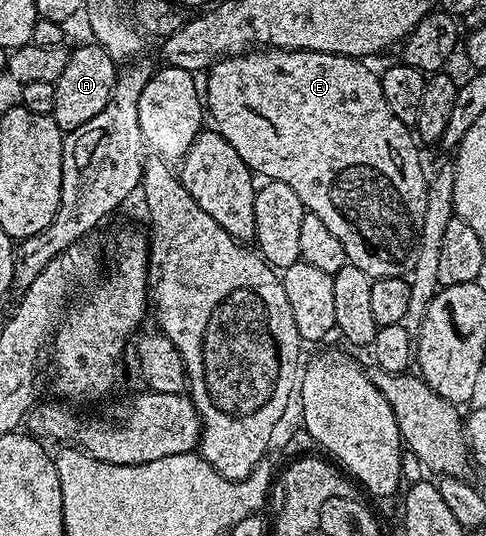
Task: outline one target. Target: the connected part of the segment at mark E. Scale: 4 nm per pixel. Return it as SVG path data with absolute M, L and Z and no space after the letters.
M265 47L262 49L252 49L245 51L241 55L232 55L226 59L220 59L218 63L212 63L206 72L207 87L205 83L205 107L215 118L213 123L214 130L221 133L221 137L225 137L225 141L229 141L229 145L233 145L233 149L237 149L237 154L241 157L241 161L245 161L247 168L256 176L262 177L264 180L270 181L276 179L285 185L289 185L289 189L293 189L293 193L297 193L297 197L301 197L304 208L310 214L321 217L321 221L325 221L325 225L329 230L337 236L337 241L341 241L345 245L345 253L347 261L353 265L357 265L357 269L361 269L366 275L370 275L372 280L384 279L385 277L403 277L408 274L409 268L412 266L412 259L415 253L415 246L418 245L419 234L421 233L422 217L425 215L426 193L428 185L428 176L423 176L423 163L419 160L419 151L415 148L417 144L416 136L413 134L412 128L408 124L397 121L397 117L393 117L393 113L389 109L389 105L385 105L385 93L381 93L381 78L378 74L374 75L363 59L354 59L348 55L338 55L337 53L321 53L320 51L287 51L283 47Z

